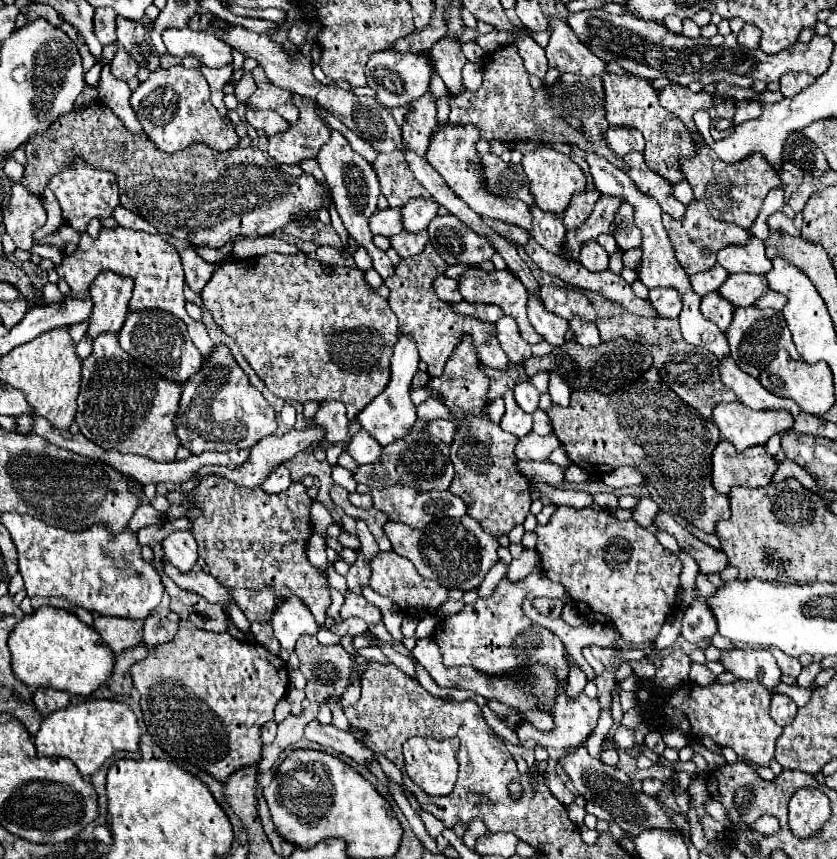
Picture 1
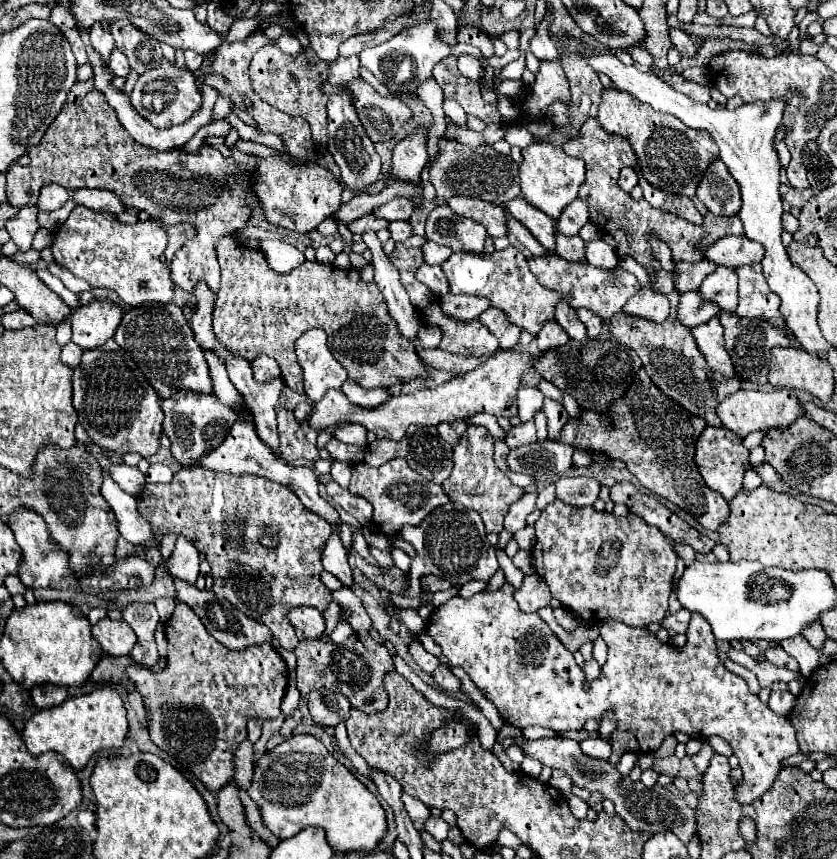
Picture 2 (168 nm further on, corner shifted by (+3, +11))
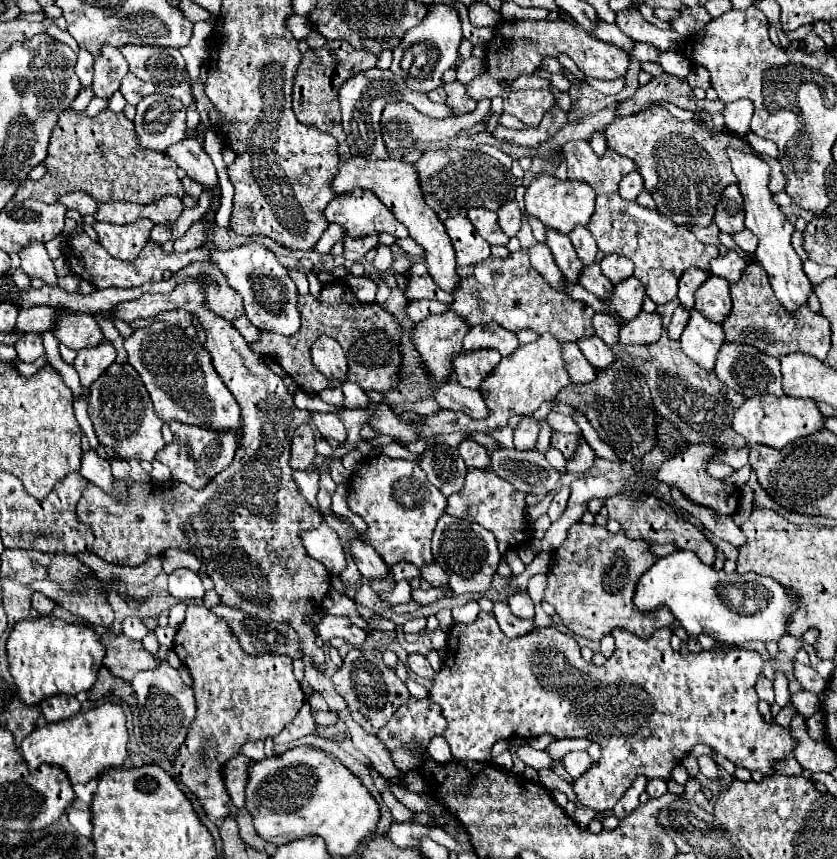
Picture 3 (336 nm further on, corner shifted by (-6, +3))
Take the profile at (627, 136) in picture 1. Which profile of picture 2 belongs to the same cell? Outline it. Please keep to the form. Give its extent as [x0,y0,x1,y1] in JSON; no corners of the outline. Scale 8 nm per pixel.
[563,117,703,295]

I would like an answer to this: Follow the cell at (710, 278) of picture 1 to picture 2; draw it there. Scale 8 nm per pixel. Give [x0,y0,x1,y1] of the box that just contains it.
[679,259,717,293]

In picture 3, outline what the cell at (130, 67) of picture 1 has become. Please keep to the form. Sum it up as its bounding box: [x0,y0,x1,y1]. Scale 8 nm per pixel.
[120,73,162,105]

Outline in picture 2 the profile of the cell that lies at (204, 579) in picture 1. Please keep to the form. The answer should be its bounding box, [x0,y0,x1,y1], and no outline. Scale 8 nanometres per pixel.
[103,473,155,545]

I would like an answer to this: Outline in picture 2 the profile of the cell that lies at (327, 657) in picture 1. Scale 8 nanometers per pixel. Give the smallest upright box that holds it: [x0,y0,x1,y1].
[293,633,393,713]

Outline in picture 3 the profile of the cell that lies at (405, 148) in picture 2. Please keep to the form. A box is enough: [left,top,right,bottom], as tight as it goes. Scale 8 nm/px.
[330,157,458,293]

